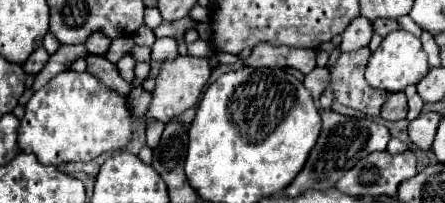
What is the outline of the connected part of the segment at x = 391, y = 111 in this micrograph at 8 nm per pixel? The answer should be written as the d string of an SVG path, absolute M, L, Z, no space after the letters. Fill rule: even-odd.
M389 93L385 105L381 107L381 117L387 121L399 121L407 117L407 99L405 93Z

